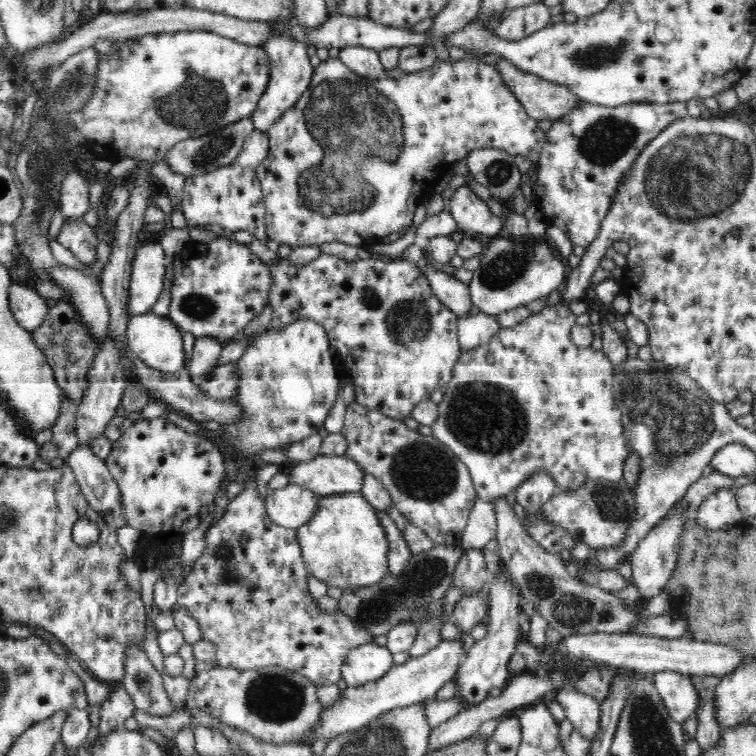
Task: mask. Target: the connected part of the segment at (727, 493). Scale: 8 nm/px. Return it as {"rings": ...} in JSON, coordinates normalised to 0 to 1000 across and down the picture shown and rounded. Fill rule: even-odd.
{"rings":[[[950,647],[937,655],[929,668],[921,672],[923,694],[942,700],[963,700],[984,687],[979,679],[971,647]]]}

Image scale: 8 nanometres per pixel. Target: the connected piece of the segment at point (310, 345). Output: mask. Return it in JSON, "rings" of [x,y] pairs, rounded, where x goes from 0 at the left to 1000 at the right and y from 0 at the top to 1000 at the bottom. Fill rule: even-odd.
{"rings":[[[406,421],[392,423],[376,434],[353,434],[351,439],[333,447],[325,466],[311,478],[317,509],[307,532],[320,540],[321,550],[294,563],[296,569],[302,567],[302,574],[296,574],[296,583],[310,585],[311,594],[324,603],[339,601],[343,604],[348,597],[376,593],[417,573],[426,577],[435,574],[429,569],[429,556],[452,520],[451,505],[443,489],[443,471],[435,463],[437,451],[426,430]]]}

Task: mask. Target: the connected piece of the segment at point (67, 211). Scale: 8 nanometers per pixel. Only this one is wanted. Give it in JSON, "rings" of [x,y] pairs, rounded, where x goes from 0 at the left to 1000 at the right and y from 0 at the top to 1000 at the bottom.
{"rings":[[[102,228],[93,229],[82,238],[79,249],[81,280],[86,287],[108,287],[119,278],[119,239]]]}

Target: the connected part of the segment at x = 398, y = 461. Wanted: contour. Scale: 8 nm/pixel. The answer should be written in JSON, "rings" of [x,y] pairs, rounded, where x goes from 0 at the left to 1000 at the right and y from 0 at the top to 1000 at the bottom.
{"rings":[[[471,530],[459,538],[451,574],[460,585],[458,604],[474,610],[481,624],[505,638],[516,649],[520,668],[542,692],[557,698],[577,721],[607,721],[631,651],[619,618],[595,593]]]}

